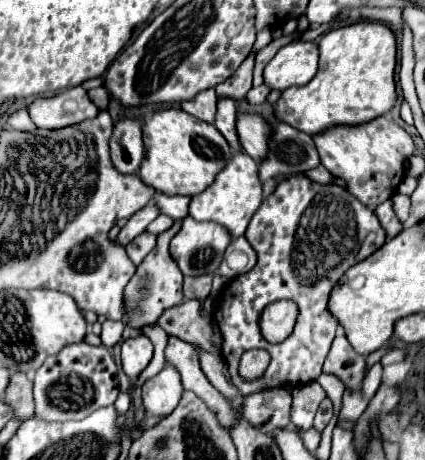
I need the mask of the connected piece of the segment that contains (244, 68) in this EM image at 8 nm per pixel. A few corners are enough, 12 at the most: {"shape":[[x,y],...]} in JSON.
{"shape":[[255,52],[231,78],[219,84],[217,96],[241,100],[251,90]]}

